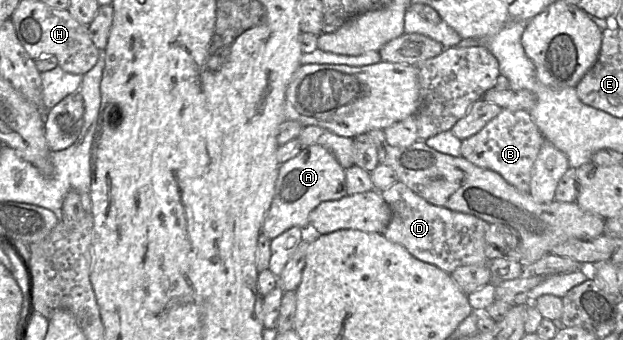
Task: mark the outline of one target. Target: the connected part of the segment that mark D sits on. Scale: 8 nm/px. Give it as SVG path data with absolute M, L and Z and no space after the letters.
M401 181L381 191L381 195L392 211L391 221L383 232L389 241L402 245L415 258L435 265L449 274L460 266L488 266L489 260L485 255L488 222L475 215L432 204Z

